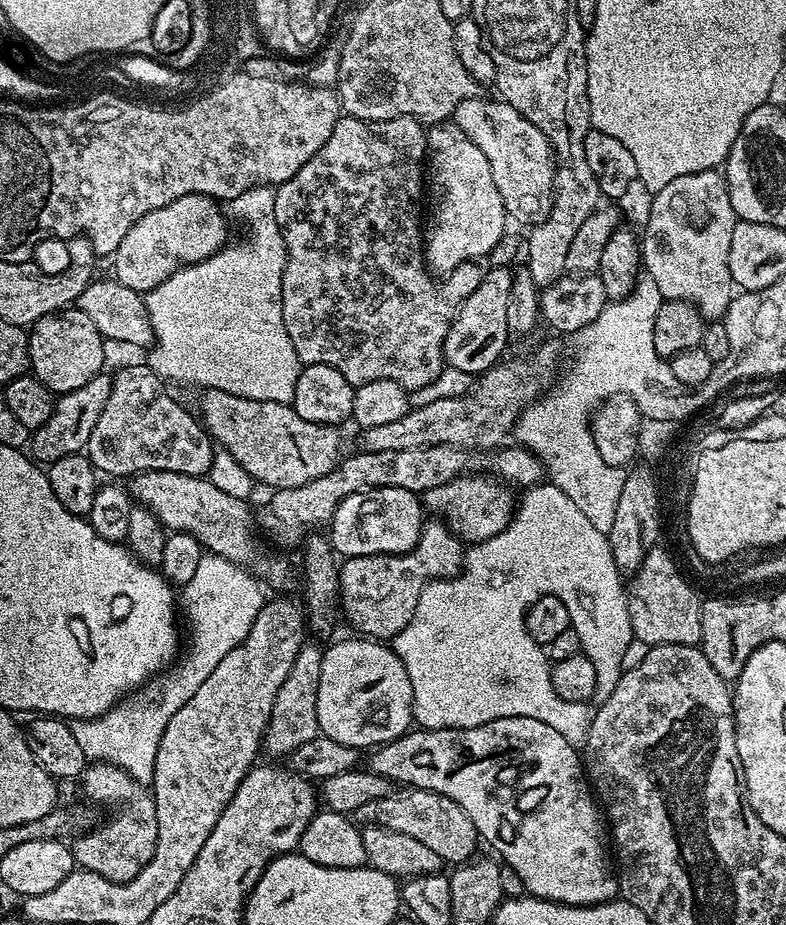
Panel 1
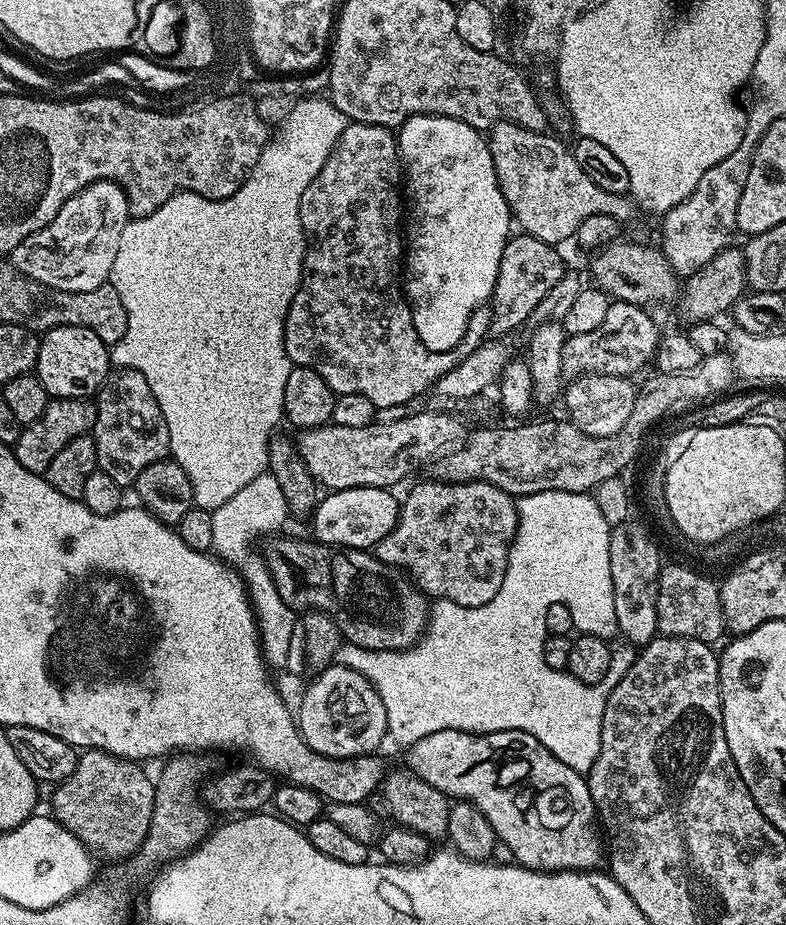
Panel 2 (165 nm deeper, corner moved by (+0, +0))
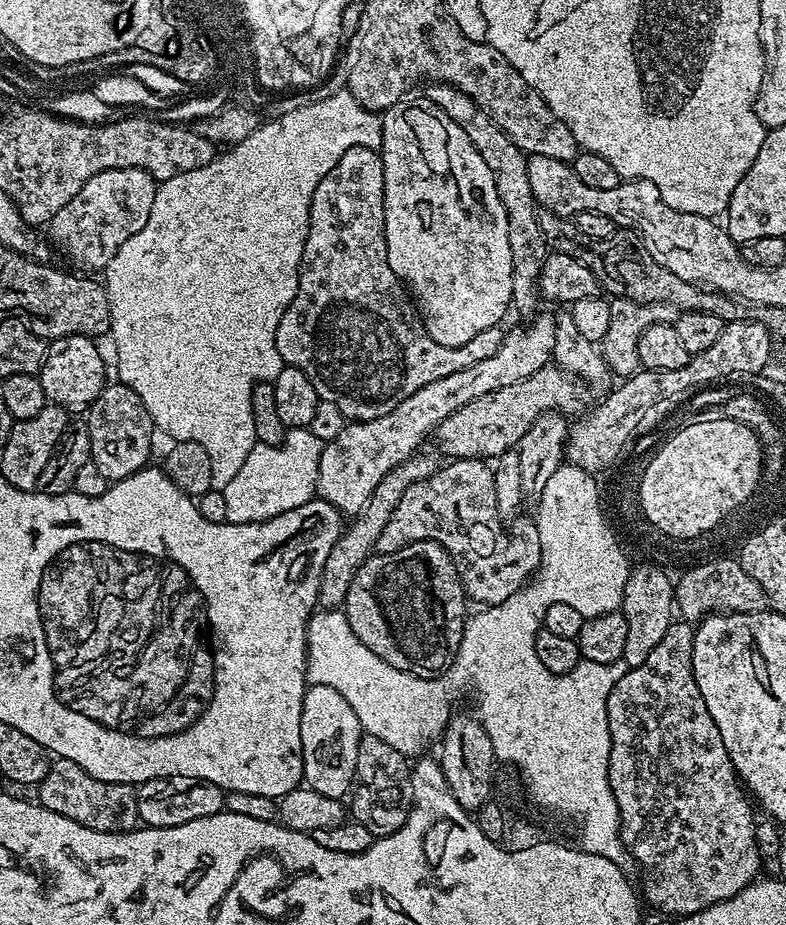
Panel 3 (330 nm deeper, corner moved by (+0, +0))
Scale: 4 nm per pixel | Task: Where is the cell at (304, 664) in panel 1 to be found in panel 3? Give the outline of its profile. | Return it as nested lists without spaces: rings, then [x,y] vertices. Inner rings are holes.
[[[424,455],[411,456],[409,460],[402,462],[394,470],[390,470],[390,474],[386,474],[386,478],[378,482],[368,505],[361,512],[355,513],[353,524],[349,528],[347,525],[347,528],[341,531],[338,542],[330,546],[330,555],[326,558],[326,566],[322,570],[318,601],[320,608],[340,608],[343,605],[346,594],[350,590],[350,582],[354,582],[354,574],[362,566],[362,562],[366,562],[368,557],[373,555],[378,534],[382,534],[386,522],[390,522],[390,514],[394,514],[394,506],[398,506],[402,494],[414,482],[425,480],[436,471],[438,461],[432,456]]]

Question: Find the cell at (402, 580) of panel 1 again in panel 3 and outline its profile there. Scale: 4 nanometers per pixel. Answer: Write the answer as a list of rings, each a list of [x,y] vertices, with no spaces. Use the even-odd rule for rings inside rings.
[[[453,459],[448,465],[437,467],[425,480],[414,482],[402,494],[390,522],[378,534],[375,551],[390,554],[408,544],[433,540],[452,555],[460,575],[465,597],[477,600],[477,605],[491,606],[506,602],[522,588],[539,569],[536,563],[538,526],[535,519],[517,519],[512,532],[500,520],[495,501],[495,474],[484,460]]]

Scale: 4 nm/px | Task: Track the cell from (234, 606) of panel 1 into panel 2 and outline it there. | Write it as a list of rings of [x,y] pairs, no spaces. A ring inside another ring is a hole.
[[[269,474],[254,478],[254,482],[242,486],[234,498],[222,502],[212,511],[212,525],[214,526],[214,542],[212,552],[225,564],[239,571],[244,581],[248,595],[252,601],[252,610],[256,614],[256,622],[262,637],[262,651],[264,659],[269,665],[287,665],[290,654],[290,642],[298,632],[298,616],[286,602],[282,602],[282,594],[278,594],[278,586],[274,586],[274,578],[259,555],[248,560],[248,551],[252,543],[259,536],[271,537],[284,523],[290,520],[286,497],[276,478]]]

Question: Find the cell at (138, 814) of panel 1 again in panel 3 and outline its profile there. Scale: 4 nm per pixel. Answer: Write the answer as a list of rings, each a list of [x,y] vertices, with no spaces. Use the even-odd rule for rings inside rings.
[[[56,758],[49,763],[48,776],[39,784],[38,792],[38,802],[46,806],[46,810],[54,810],[54,814],[62,814],[62,818],[74,818],[74,822],[90,830],[130,832],[140,824],[136,788],[133,785],[102,782],[69,760]]]

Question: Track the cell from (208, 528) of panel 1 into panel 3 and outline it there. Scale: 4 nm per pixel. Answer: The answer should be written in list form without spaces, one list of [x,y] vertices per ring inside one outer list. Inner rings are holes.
[[[423,540],[422,542],[408,544],[402,550],[391,552],[390,554],[373,554],[368,557],[366,562],[362,562],[362,566],[354,574],[354,582],[350,582],[350,590],[344,599],[342,611],[345,618],[350,622],[350,630],[354,630],[354,634],[358,634],[358,638],[362,643],[364,643],[364,645],[370,650],[374,650],[374,654],[378,654],[378,658],[382,658],[390,666],[394,666],[403,672],[409,672],[410,674],[421,676],[427,680],[435,680],[436,677],[443,676],[456,660],[458,646],[462,642],[464,621],[466,619],[464,604],[466,605],[464,587],[460,581],[460,575],[456,569],[456,564],[452,561],[452,555],[450,555],[450,553],[438,542],[434,542],[433,540]]]

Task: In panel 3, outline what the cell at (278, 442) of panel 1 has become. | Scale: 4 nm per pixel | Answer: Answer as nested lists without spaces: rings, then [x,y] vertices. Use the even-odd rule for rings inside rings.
[[[549,366],[530,374],[530,378],[522,378],[522,382],[514,382],[514,386],[502,386],[502,390],[490,390],[490,394],[482,394],[482,398],[474,398],[474,402],[466,402],[462,410],[454,410],[450,418],[440,423],[440,448],[448,458],[457,460],[484,460],[497,458],[505,452],[515,449],[526,430],[530,429],[543,412],[564,410],[576,396],[577,381],[557,366]]]

